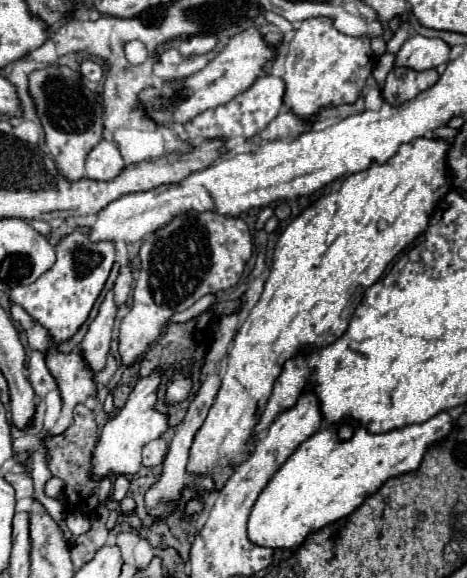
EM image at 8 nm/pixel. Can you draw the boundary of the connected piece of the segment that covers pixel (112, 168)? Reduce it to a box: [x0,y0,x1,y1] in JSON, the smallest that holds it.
[86,140,124,182]

